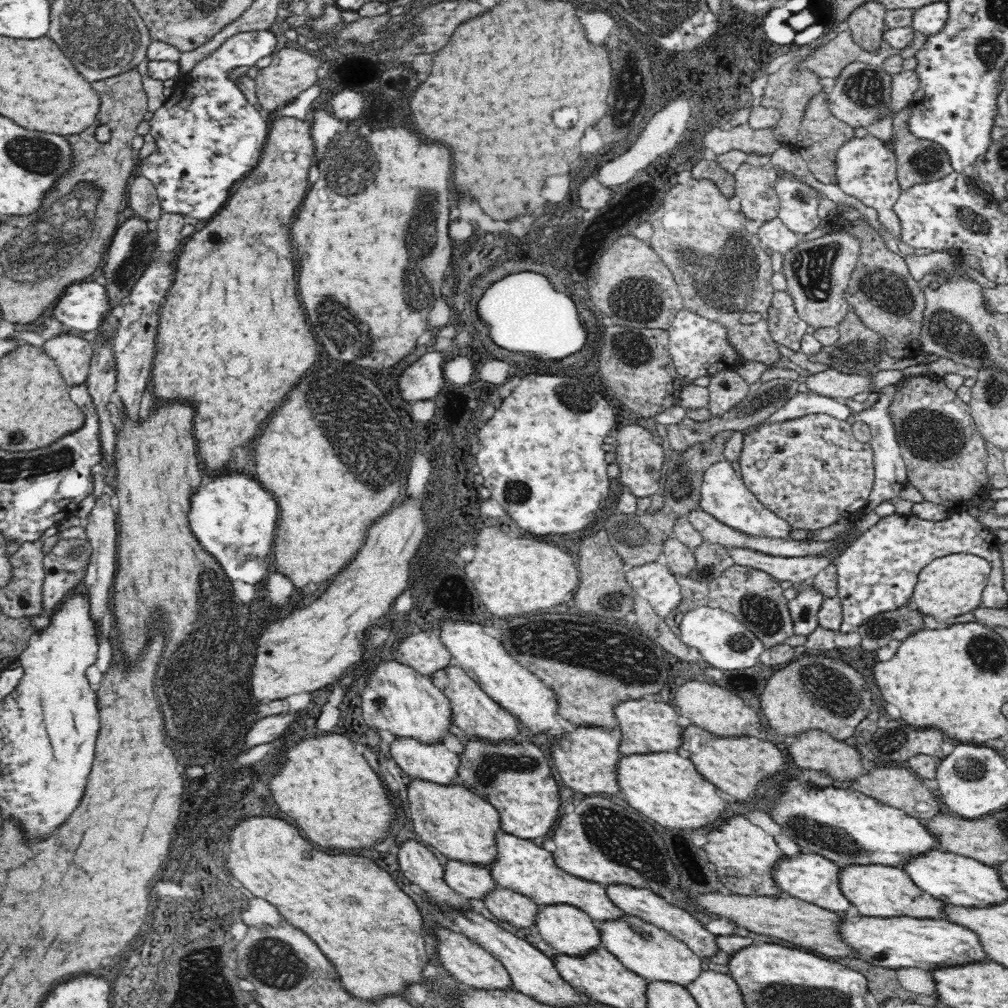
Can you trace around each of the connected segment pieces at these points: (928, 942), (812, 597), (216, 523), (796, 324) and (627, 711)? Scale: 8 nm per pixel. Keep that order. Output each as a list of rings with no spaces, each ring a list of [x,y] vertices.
[[[855,912],[849,913],[844,914],[844,937],[861,953],[859,959],[868,964],[895,970],[920,968],[926,971],[942,971],[944,968],[968,967],[987,963],[988,960],[993,961],[978,933],[949,920],[872,919]]]
[[[804,588],[804,592],[798,594],[798,598],[788,602],[788,610],[792,615],[796,634],[808,636],[818,628],[817,614],[824,599],[817,592]]]
[[[238,474],[216,476],[192,500],[190,526],[200,546],[212,554],[226,576],[246,584],[258,584],[266,578],[275,556],[275,531],[278,504],[254,480]]]
[[[790,291],[773,293],[772,308],[768,310],[768,326],[771,328],[772,340],[787,346],[792,352],[800,352],[802,338],[808,334],[808,325],[798,315]]]
[[[647,699],[626,700],[616,708],[616,717],[623,738],[623,745],[620,746],[623,756],[676,753],[684,746],[685,721],[674,705]]]

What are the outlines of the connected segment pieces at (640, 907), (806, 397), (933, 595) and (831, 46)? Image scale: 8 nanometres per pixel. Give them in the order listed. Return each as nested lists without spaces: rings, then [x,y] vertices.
[[[617,885],[607,888],[608,896],[620,909],[629,916],[634,916],[647,924],[665,930],[668,934],[675,936],[678,940],[686,943],[688,948],[701,958],[714,958],[721,951],[718,937],[702,926],[700,920],[696,920],[686,910],[672,906],[664,898],[658,897],[654,892],[647,889],[636,890],[636,888]]]
[[[812,391],[798,392],[781,410],[772,414],[770,418],[766,418],[762,424],[776,425],[812,414],[826,414],[837,420],[847,420],[853,411],[845,404],[840,404],[840,400],[831,399]]]
[[[958,553],[934,560],[919,572],[919,582],[913,592],[916,610],[942,623],[948,618],[968,614],[981,606],[983,590],[988,584],[990,573],[989,562],[980,556]]]
[[[842,31],[830,42],[821,44],[816,48],[816,52],[812,56],[808,56],[802,66],[816,72],[821,79],[837,80],[848,65],[858,60],[860,49],[854,42],[851,33]]]

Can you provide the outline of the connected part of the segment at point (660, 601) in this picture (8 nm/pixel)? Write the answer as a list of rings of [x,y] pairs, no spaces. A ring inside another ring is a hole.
[[[664,561],[628,568],[626,582],[637,597],[646,599],[662,618],[680,608],[682,590]]]

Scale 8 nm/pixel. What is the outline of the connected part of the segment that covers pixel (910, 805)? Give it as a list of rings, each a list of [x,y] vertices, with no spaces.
[[[901,766],[871,768],[868,774],[856,780],[851,788],[886,806],[903,810],[908,815],[924,822],[928,822],[941,813],[940,804],[936,801],[937,793],[932,793],[926,785],[922,784],[921,777]]]

